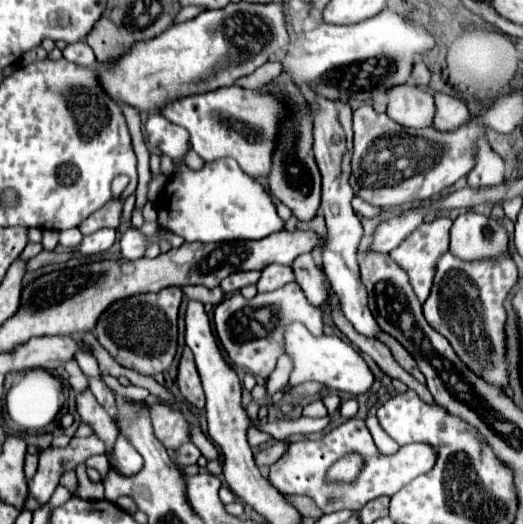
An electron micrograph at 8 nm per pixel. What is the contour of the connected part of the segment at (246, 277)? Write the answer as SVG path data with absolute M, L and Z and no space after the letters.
M253 270L253 272L235 272L231 276L227 276L223 282L221 282L221 288L227 292L227 294L233 294L237 290L241 290L243 286L247 284L257 284L261 272Z

